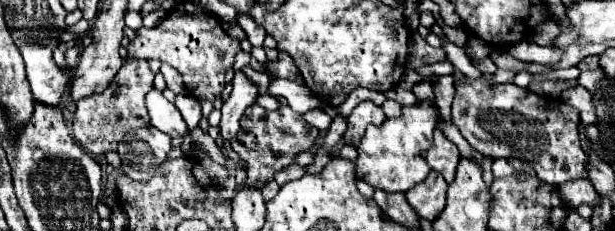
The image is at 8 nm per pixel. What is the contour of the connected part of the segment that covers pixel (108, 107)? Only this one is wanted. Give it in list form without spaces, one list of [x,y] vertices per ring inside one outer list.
[[[146,60],[124,62],[118,76],[112,80],[112,84],[104,92],[78,100],[78,104],[76,104],[78,110],[76,110],[76,116],[72,122],[74,138],[90,154],[96,154],[96,156],[102,156],[108,150],[116,150],[118,142],[124,138],[124,134],[128,130],[146,126],[150,122],[146,106],[144,106],[144,96],[154,86],[152,80],[154,80],[154,72],[148,68]]]

